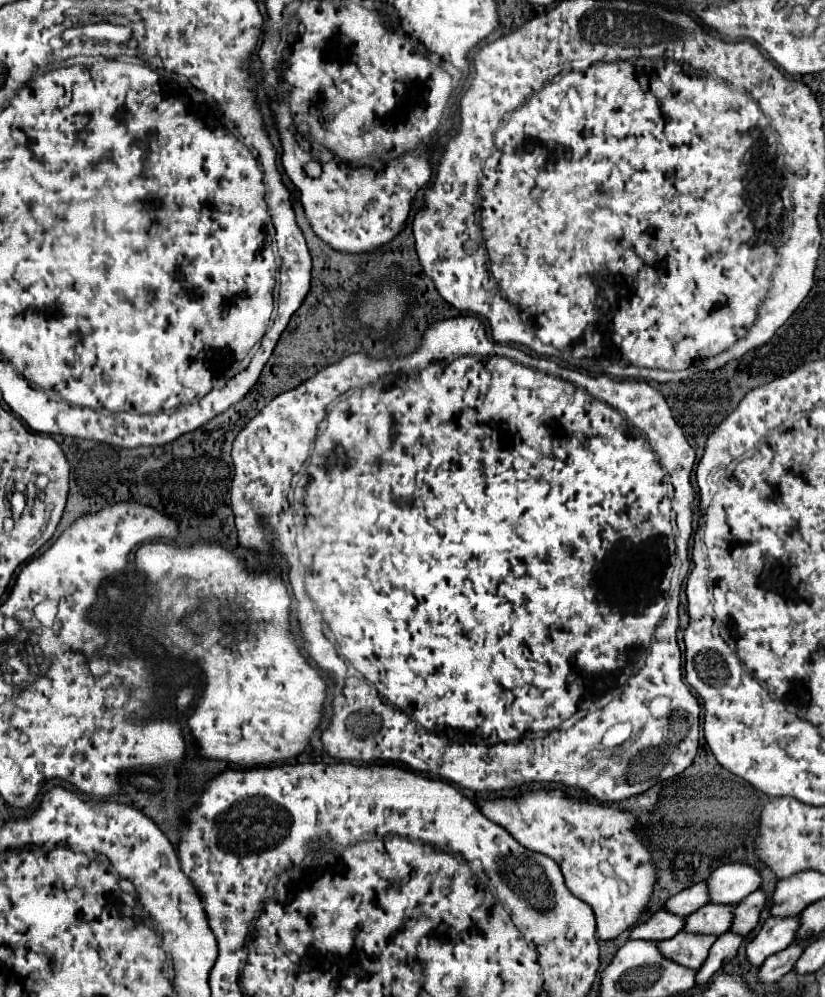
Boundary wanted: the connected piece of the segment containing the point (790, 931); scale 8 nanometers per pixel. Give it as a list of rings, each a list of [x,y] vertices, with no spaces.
[[[798,916],[792,918],[768,918],[762,930],[746,944],[746,958],[752,966],[760,966],[768,956],[778,954],[780,950],[788,948],[798,930]]]

